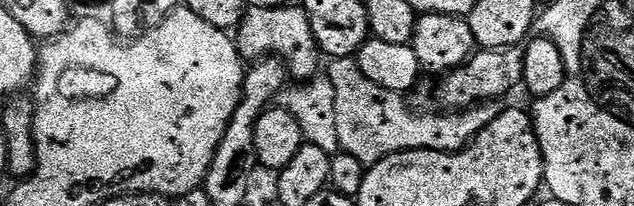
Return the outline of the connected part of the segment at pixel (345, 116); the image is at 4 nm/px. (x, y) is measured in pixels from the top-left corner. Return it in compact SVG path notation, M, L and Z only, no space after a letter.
M333 57L327 65L326 76L334 87L338 143L343 152L354 155L354 159L366 167L411 149L456 153L465 149L487 125L494 123L502 111L501 102L494 100L459 111L415 113L408 106L409 98L405 94L386 91L386 87L370 83L370 79L362 75L355 57Z

